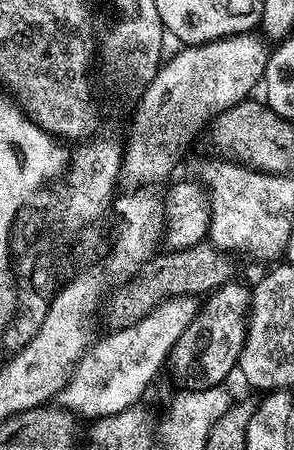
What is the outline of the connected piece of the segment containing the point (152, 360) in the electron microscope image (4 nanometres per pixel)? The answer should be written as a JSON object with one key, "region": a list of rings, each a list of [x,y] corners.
{"region":[[[171,297],[169,301],[163,301],[157,309],[150,311],[150,315],[146,315],[146,319],[125,329],[112,329],[109,337],[102,338],[97,345],[96,342],[91,344],[84,353],[84,358],[80,360],[80,364],[72,373],[72,378],[68,380],[63,391],[58,395],[59,404],[77,415],[92,417],[91,419],[109,417],[133,408],[139,402],[136,400],[147,391],[148,384],[159,375],[160,368],[163,365],[165,368],[166,362],[172,356],[174,343],[178,343],[178,335],[182,335],[182,331],[186,331],[186,327],[190,327],[190,323],[196,318],[197,308],[197,298]]]}

